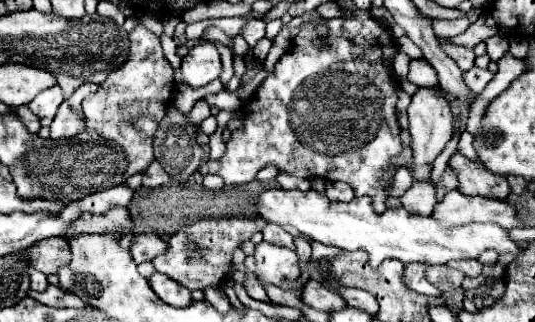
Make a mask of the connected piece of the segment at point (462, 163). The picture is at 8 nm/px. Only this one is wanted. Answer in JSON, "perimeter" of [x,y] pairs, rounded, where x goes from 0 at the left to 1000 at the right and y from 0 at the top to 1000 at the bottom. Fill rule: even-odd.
{"perimeter":[[[850,472],[839,497],[839,522],[858,553],[858,584],[873,609],[907,609],[907,615],[933,615],[944,621],[951,602],[951,571],[944,547],[929,547],[918,528],[907,528],[899,503],[880,503],[858,472]]]}

